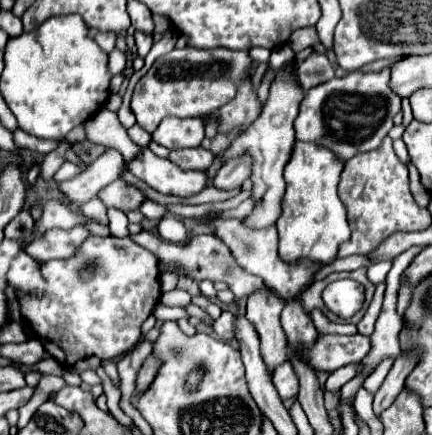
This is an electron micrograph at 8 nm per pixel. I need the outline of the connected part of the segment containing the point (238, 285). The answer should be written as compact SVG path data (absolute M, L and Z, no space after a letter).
M142 231L142 233L138 233L138 235L130 235L130 237L132 237L138 245L142 245L144 249L152 251L154 255L158 255L166 265L170 265L172 261L180 263L182 269L172 269L172 271L176 271L178 275L188 275L188 277L192 277L192 279L196 279L196 281L208 279L208 281L212 281L212 283L216 283L216 281L228 283L228 287L230 287L230 291L236 295L236 299L248 297L248 295L256 293L256 291L260 291L260 289L264 289L260 277L250 275L250 273L246 273L242 267L238 267L236 261L234 261L234 257L232 257L232 253L228 251L228 247L226 247L218 237L214 237L214 235L194 235L184 247L182 247L182 245L176 245L176 243L162 243L158 237L154 237L154 235L148 233L148 231Z

